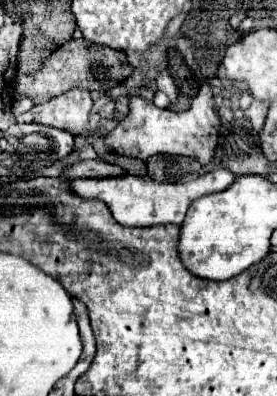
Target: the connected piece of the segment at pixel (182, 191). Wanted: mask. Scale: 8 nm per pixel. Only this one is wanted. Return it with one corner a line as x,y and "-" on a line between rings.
216,169
216,171
206,173
194,181
188,181
188,183
156,183
152,179
132,177
132,175
104,177
104,179
74,179
70,183
72,183
72,191
78,197
104,201
120,225
124,225
124,227
152,227
152,225
166,225
166,223
180,225
194,199
228,189
228,185
232,185
232,179
236,179
236,175
232,171

